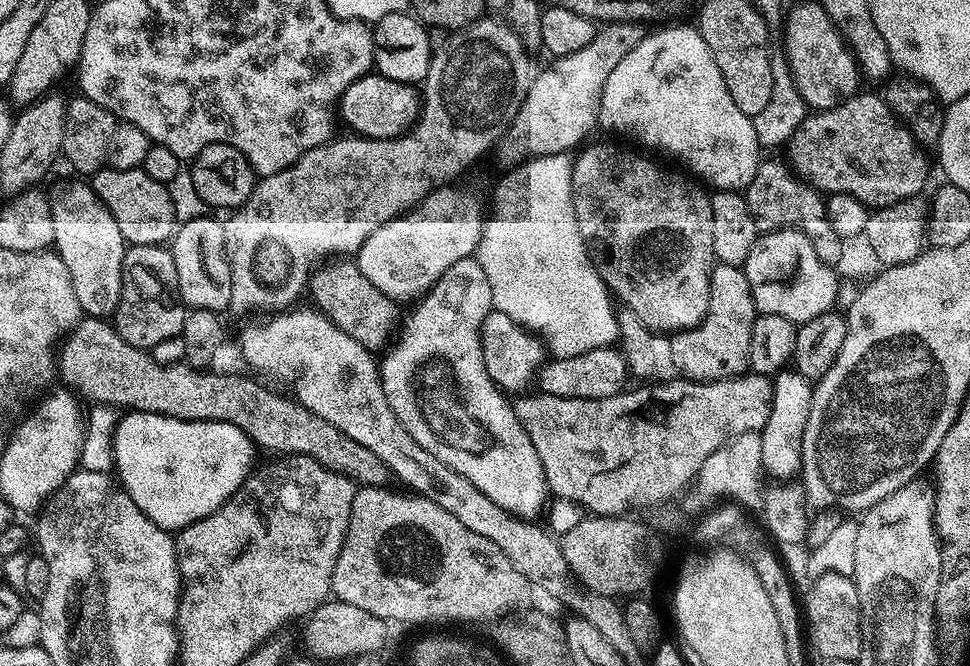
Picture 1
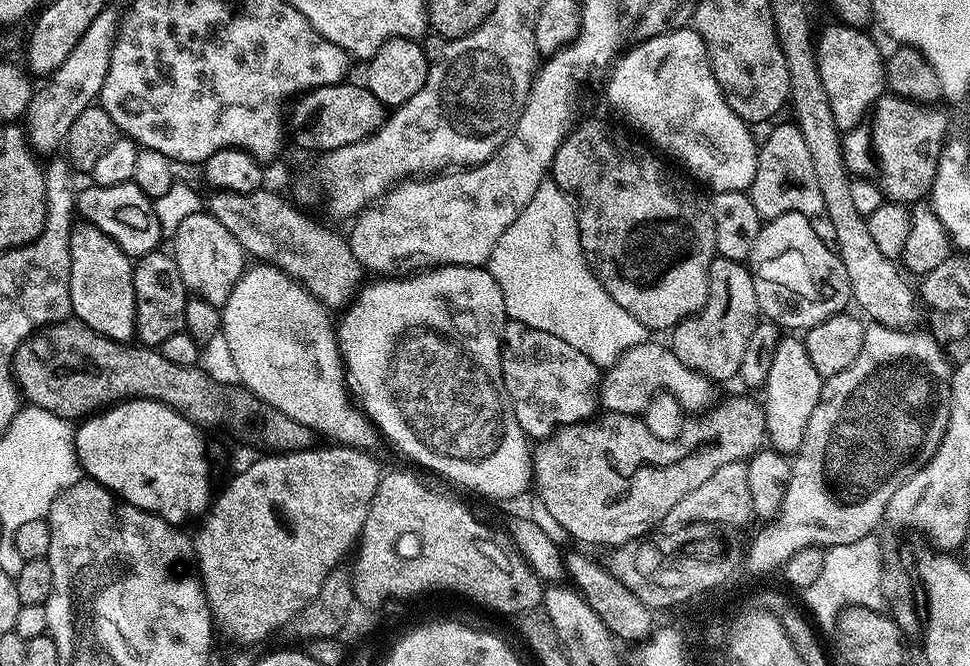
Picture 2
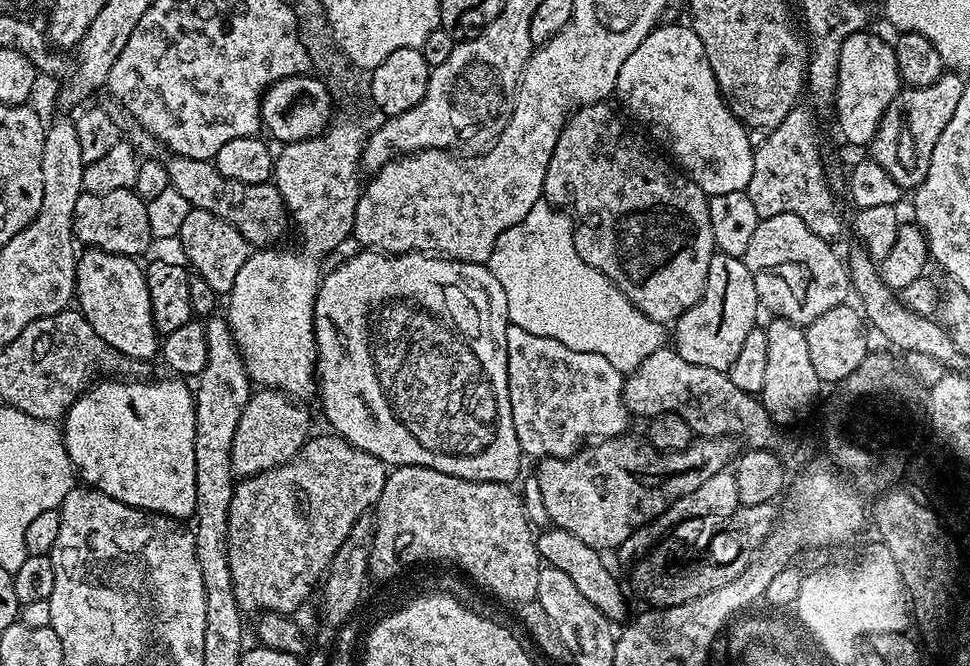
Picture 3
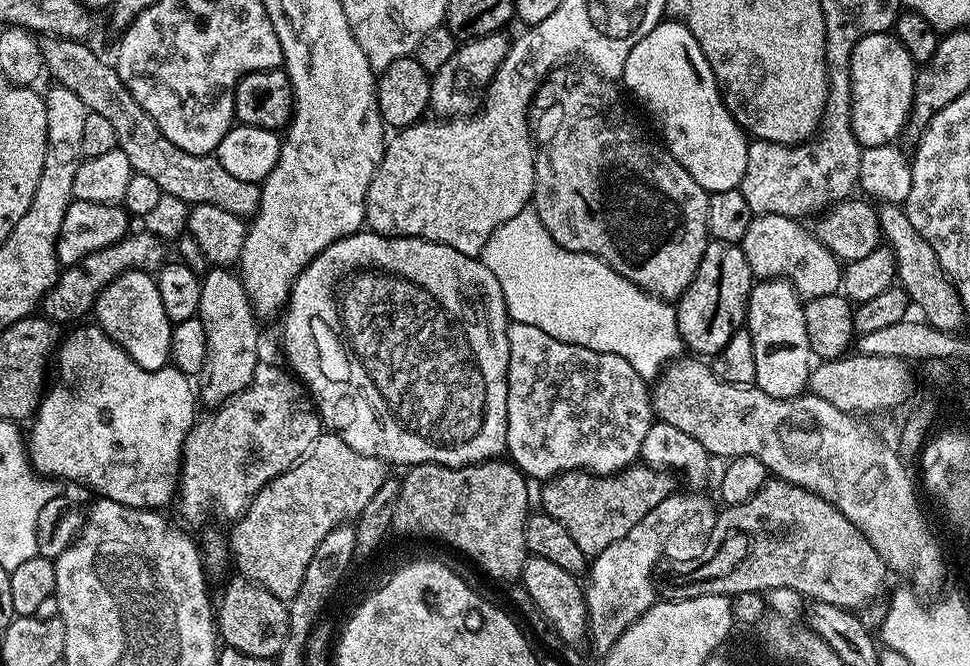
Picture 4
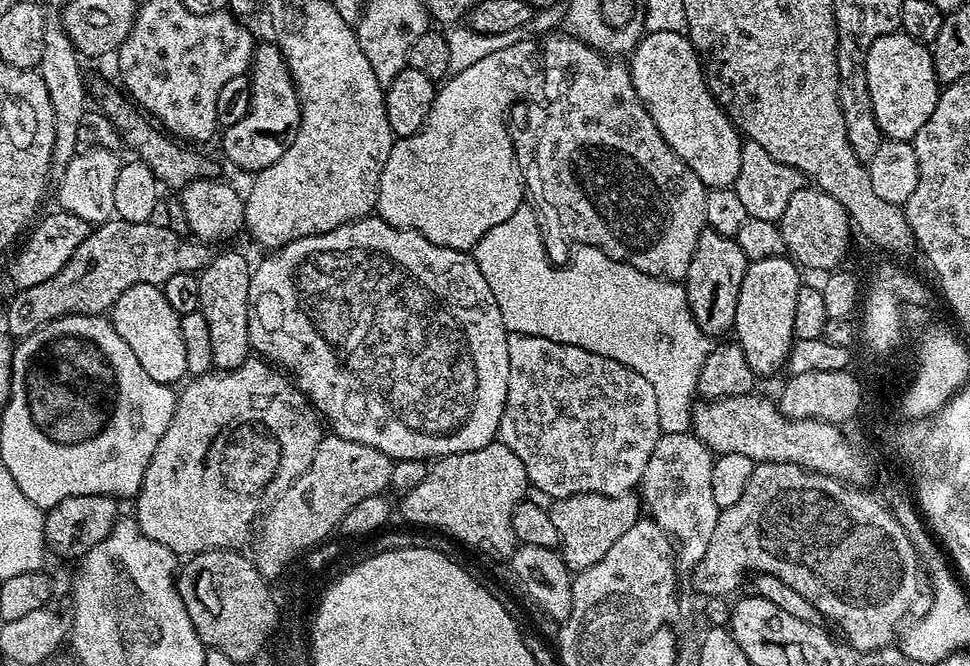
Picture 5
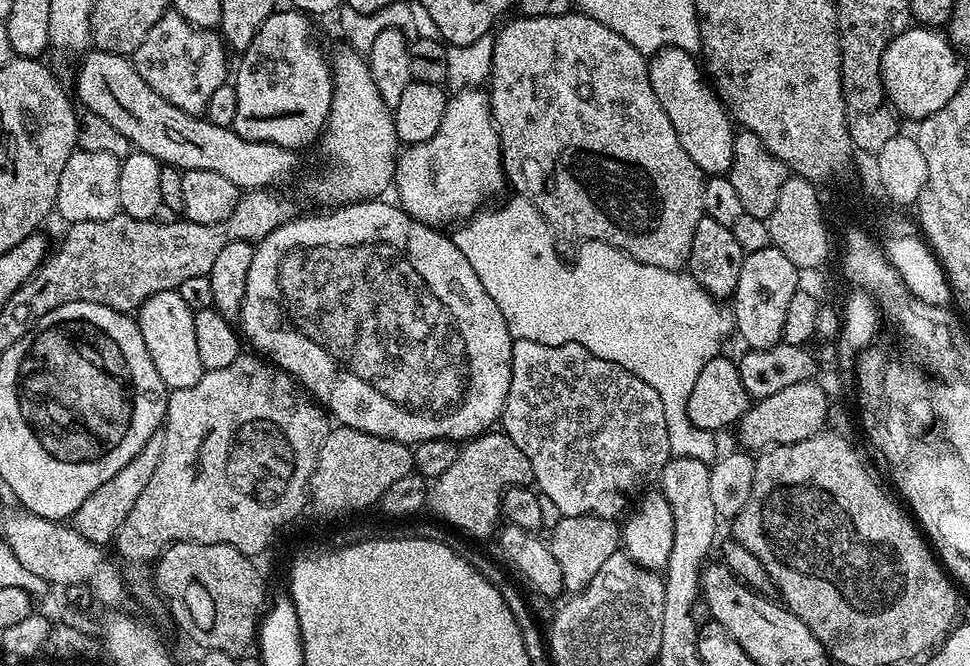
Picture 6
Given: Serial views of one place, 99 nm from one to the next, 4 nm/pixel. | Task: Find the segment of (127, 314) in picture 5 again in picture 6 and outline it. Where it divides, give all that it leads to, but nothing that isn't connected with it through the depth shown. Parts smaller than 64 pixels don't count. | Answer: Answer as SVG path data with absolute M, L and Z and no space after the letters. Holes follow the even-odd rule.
M176 290L154 294L135 313L134 319L140 327L142 342L146 342L146 350L150 350L150 362L154 362L154 370L158 370L164 387L169 390L194 386L194 382L204 376L198 341L194 339L195 317L196 314L190 310L190 306L186 306L186 302L182 302Z

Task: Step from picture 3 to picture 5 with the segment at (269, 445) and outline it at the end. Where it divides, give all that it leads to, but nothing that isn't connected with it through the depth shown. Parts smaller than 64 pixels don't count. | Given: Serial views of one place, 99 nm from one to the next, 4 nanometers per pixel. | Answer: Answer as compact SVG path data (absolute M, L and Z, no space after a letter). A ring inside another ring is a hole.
M249 358L236 369L228 371L213 370L206 373L205 376L189 379L179 389L174 418L170 422L166 434L162 434L162 442L158 442L158 450L154 450L154 458L150 460L150 466L144 475L144 481L140 484L140 495L135 497L134 500L134 504L136 504L134 519L139 522L139 528L148 538L160 542L177 556L183 556L183 554L193 556L205 550L241 549L244 547L242 545L247 540L249 543L249 540L253 537L257 520L261 519L264 513L274 506L274 502L278 502L278 498L282 498L282 494L286 494L289 486L302 473L312 467L314 454L318 450L322 439L320 424L322 428L321 417L313 408L312 401L296 387L295 383L283 371L277 370L269 361L263 358Z

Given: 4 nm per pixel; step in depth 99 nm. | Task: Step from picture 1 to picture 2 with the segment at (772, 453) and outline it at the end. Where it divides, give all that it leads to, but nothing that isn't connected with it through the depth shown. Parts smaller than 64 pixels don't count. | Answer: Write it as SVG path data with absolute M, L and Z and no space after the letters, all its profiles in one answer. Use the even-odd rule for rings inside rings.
M796 334L785 335L774 350L774 363L770 366L770 378L762 389L762 407L766 418L766 440L777 452L794 454L802 446L802 434L806 434L806 422L818 406L822 377L810 363L803 339Z

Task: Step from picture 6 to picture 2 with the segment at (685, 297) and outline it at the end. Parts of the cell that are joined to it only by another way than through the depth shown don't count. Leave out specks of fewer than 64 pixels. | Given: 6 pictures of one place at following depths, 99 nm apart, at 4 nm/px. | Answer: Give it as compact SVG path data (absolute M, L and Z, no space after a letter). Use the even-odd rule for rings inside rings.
M541 182L537 186L518 218L514 218L502 238L498 238L498 246L494 246L494 254L490 254L486 267L502 290L508 320L517 320L531 328L554 334L554 338L562 338L562 342L574 346L574 350L582 350L582 354L586 354L597 366L612 364L621 353L649 339L649 329L644 328L634 314L626 314L626 310L610 298L607 290L600 285L600 279L588 267L580 245L576 205L569 193L555 182Z

